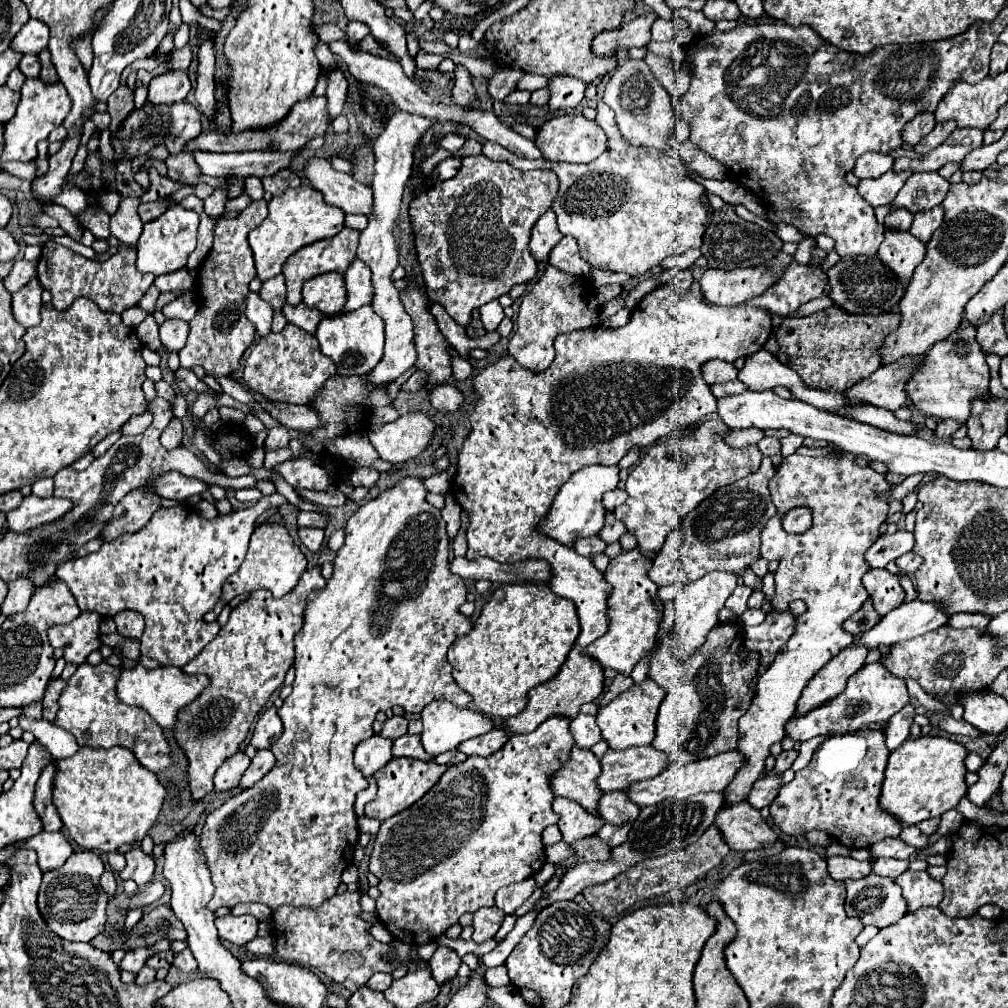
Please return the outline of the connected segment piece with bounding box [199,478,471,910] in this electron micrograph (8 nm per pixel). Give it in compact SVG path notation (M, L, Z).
M405 478L401 480L397 486L385 490L383 494L379 494L375 500L369 500L367 504L363 504L347 522L345 526L345 542L341 546L341 550L337 552L335 560L333 560L333 576L327 580L323 590L313 590L307 598L307 612L303 618L303 628L299 630L299 634L295 634L295 682L293 682L293 692L291 696L285 698L283 706L277 710L279 718L283 720L283 734L273 740L271 744L271 752L275 756L275 766L273 770L269 770L255 786L231 796L223 806L219 806L217 810L213 810L207 820L205 826L201 830L199 836L199 848L205 854L205 862L207 868L211 872L211 880L215 886L213 898L209 900L209 908L217 910L219 906L235 906L237 902L261 902L265 906L269 906L271 910L277 910L283 904L289 906L311 906L317 908L323 900L331 898L337 892L337 886L341 884L341 874L345 868L349 868L353 864L353 850L357 846L357 816L353 812L355 806L355 796L359 790L365 790L369 784L363 778L363 774L355 768L353 764L353 750L361 740L367 740L373 736L373 720L375 714L379 710L389 710L395 704L401 706L405 712L413 712L419 714L427 704L431 704L437 698L445 698L449 702L453 702L459 708L467 708L471 702L471 696L467 696L467 692L463 692L453 676L451 676L451 664L447 662L447 650L449 646L465 636L471 630L471 622L469 618L459 614L459 606L465 602L467 590L465 584L459 576L451 574L449 570L449 538L445 532L445 520L441 518L441 510L431 508L431 504L427 504L425 500L427 496L427 488L423 486L423 478Z

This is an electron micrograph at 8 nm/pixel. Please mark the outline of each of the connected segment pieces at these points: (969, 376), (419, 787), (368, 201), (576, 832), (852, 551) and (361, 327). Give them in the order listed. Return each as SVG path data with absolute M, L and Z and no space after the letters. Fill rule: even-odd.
M963 322L955 332L951 332L951 336L933 344L921 362L923 364L905 384L905 392L909 394L913 406L925 416L935 416L941 420L955 418L965 424L971 410L971 400L989 394L989 366L975 340L975 326Z
M391 758L379 772L375 772L375 782L377 782L377 796L365 804L365 816L375 818L375 820L385 820L411 804L415 804L449 768L451 764L437 764L435 760L415 760L415 758Z
M311 158L305 168L305 176L309 178L313 188L323 192L327 204L341 208L345 214L373 214L371 188L355 180L351 174L337 172L329 160Z
M557 796L553 800L553 810L555 814L559 814L557 826L561 830L563 842L567 844L585 836L595 836L599 828L605 824L603 818L587 812L581 804L575 804L573 800L567 800L567 798Z
M833 448L833 450L835 450L833 454L823 456L823 458L809 458L809 456L799 456L799 454L787 456L787 458L783 458L781 466L777 468L779 476L775 472L775 476L769 482L771 500L777 506L777 514L761 530L761 558L779 560L779 568L775 572L777 592L775 592L775 598L771 600L771 604L775 610L785 610L791 600L799 598L807 604L807 612L797 616L795 634L781 648L781 652L777 654L775 662L767 668L767 672L763 676L759 676L757 696L753 698L747 714L739 720L737 750L747 756L747 764L743 766L743 772L739 772L739 776L735 776L735 780L725 790L727 802L747 798L751 784L765 770L765 758L769 756L771 744L783 740L783 736L785 736L783 724L797 710L797 700L799 700L803 688L809 684L811 676L815 676L815 672L819 672L819 668L823 668L837 652L841 652L843 648L847 648L853 642L853 636L843 630L843 622L853 612L857 612L863 606L863 602L869 598L865 586L861 584L863 574L869 570L865 552L879 538L879 526L885 522L887 512L889 512L887 500L877 498L877 494L889 496L891 484L885 480L883 474L877 474L873 468L869 468L869 460L865 456L843 452L839 448ZM795 506L807 506L813 512L813 526L803 534L787 534L781 526L781 518L785 516L785 512Z
M367 304L351 312L341 312L337 316L323 318L317 326L315 336L319 340L321 352L335 362L339 376L353 376L353 374L361 376L371 372L383 356L383 340L385 340L383 330L385 330L383 320Z

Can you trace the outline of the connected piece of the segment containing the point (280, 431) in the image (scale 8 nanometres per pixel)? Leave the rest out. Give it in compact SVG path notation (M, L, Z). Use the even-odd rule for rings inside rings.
M275 426L275 428L269 432L269 436L267 436L267 440L265 440L265 446L269 446L269 448L283 448L283 446L289 444L289 440L291 440L289 428L285 428L285 426Z

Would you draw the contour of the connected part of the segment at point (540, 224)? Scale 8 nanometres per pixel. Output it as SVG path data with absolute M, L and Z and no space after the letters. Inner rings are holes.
M547 210L531 228L531 254L535 256L535 260L547 260L551 246L555 246L559 240L563 238L563 234L557 230L555 224L555 212Z

